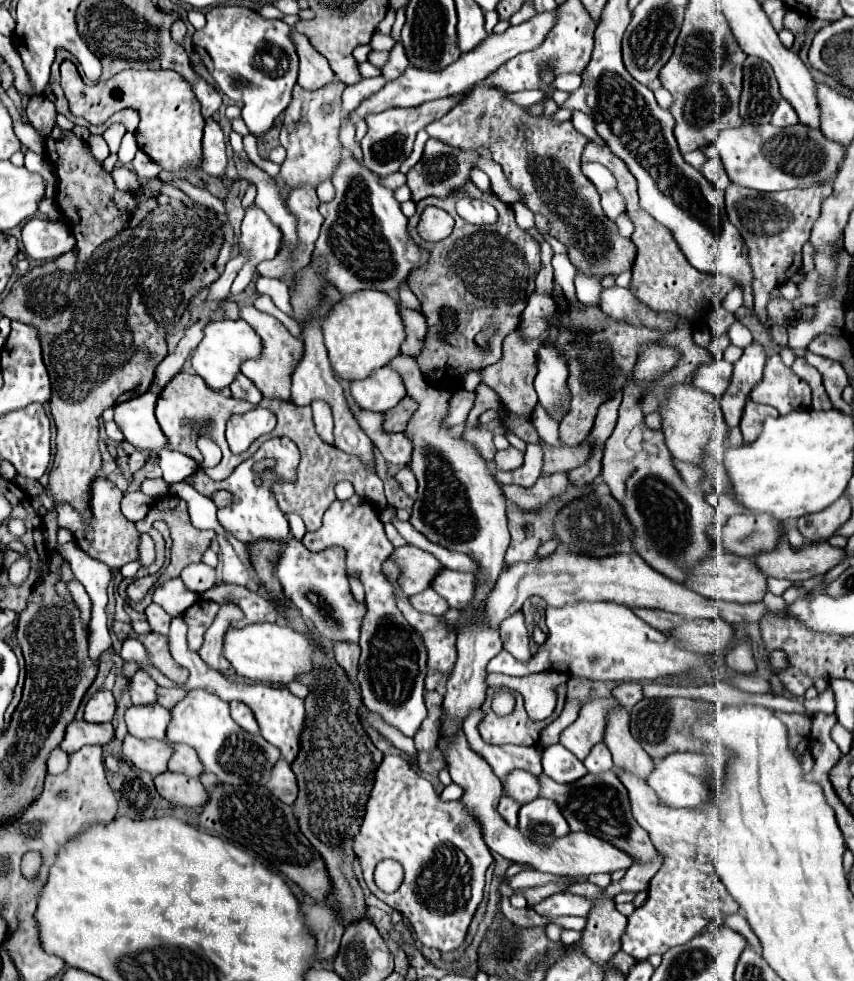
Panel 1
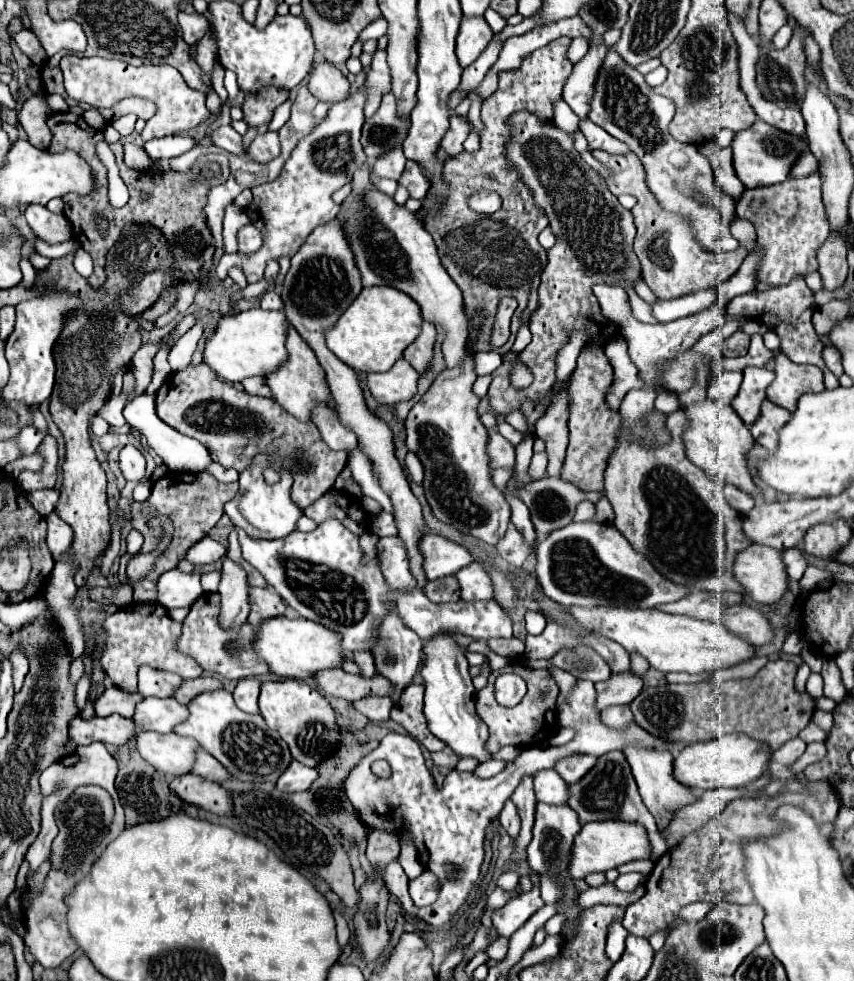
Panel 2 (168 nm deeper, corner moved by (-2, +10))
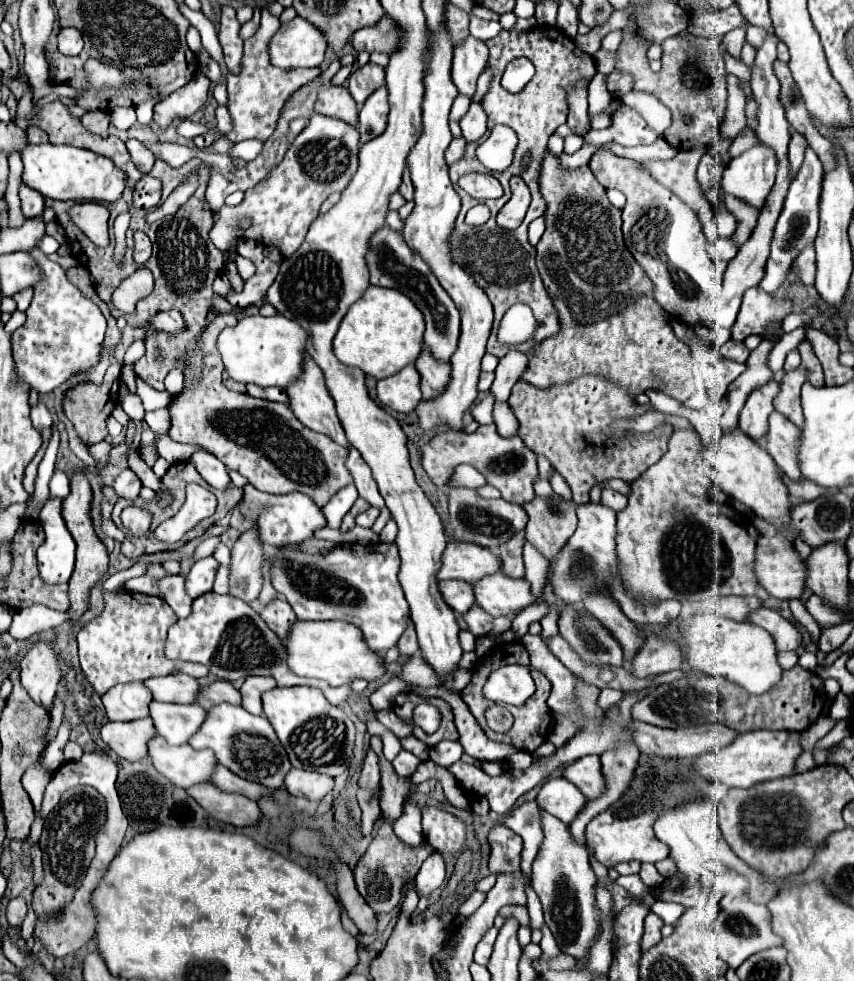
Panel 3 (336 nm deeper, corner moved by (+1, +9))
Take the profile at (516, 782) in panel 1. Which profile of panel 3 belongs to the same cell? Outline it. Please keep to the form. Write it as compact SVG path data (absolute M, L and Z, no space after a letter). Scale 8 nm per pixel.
M553 777L543 785L537 801L547 813L569 825L577 819L581 809L587 807L589 799L579 793L579 789L575 789L575 785L571 785L565 777Z

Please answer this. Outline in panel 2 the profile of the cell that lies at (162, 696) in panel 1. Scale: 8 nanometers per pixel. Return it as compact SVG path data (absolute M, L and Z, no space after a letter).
M200 676L200 678L194 678L194 680L184 680L178 686L178 692L174 692L172 698L176 698L180 704L188 704L200 692L216 690L216 688L222 688L222 682L220 680L216 680L212 676Z

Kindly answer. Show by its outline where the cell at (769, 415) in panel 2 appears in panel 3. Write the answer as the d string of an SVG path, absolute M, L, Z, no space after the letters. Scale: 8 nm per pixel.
M773 413L769 417L769 431L763 439L765 449L775 459L777 467L793 481L801 481L803 475L799 473L799 459L797 459L797 447L799 447L799 427L795 427L789 419L785 419L781 413Z

